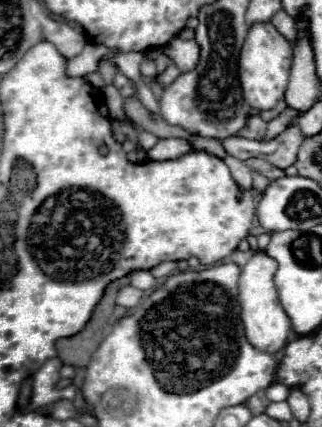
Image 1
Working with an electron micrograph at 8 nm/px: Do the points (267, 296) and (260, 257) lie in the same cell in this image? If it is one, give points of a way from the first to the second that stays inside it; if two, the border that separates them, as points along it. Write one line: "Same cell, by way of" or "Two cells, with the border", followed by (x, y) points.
Same cell, by way of (256, 285)

